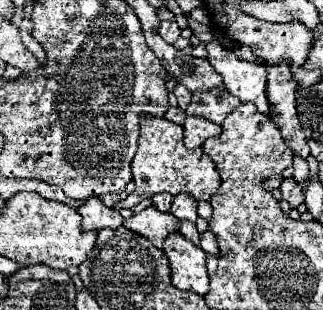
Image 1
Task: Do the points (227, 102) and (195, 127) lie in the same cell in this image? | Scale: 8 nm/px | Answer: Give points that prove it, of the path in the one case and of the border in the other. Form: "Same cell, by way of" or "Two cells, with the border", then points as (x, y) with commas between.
Two cells, with the border (186, 115), (204, 118), (210, 120), (212, 123), (221, 125)

